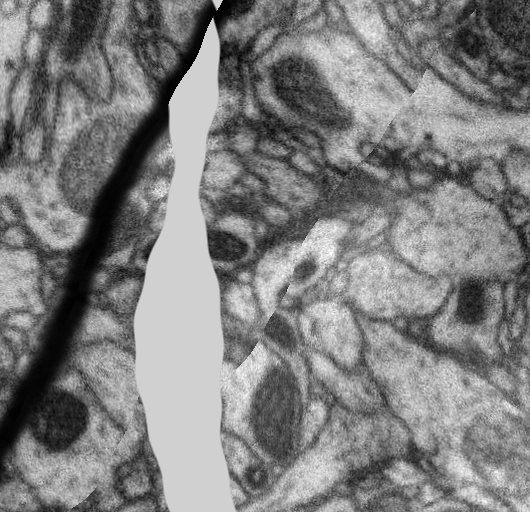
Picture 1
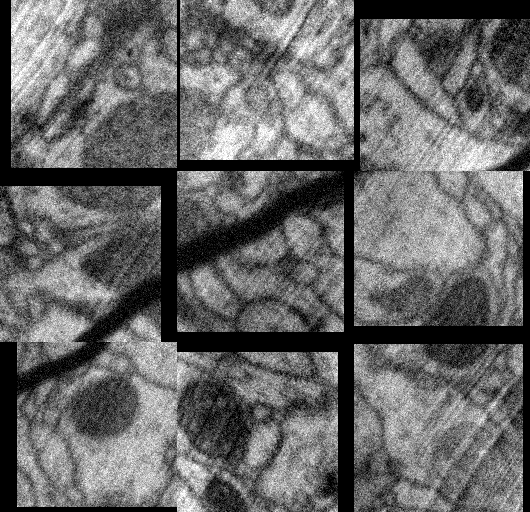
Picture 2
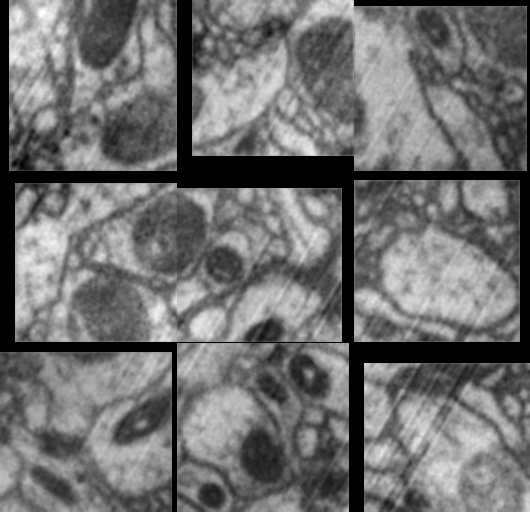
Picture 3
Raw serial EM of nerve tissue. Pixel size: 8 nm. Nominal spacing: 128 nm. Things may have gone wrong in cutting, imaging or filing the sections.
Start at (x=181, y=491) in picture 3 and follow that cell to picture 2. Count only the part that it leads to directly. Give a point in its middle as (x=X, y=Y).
(x=230, y=501)

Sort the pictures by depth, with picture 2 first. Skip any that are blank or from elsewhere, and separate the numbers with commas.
2, 1, 3

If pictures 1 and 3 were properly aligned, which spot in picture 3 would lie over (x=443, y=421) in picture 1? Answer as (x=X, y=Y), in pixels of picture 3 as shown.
(x=433, y=460)

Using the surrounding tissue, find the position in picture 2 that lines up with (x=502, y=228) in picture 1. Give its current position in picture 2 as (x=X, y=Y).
(x=472, y=223)

